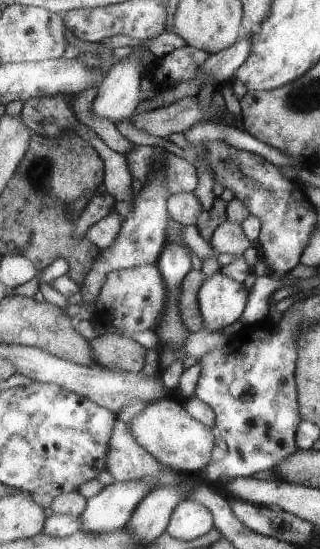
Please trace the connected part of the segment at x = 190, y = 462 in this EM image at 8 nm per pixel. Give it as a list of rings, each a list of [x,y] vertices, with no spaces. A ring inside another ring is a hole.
[[[173,396],[151,402],[128,424],[137,443],[171,470],[199,475],[212,461],[217,431],[195,419]]]

